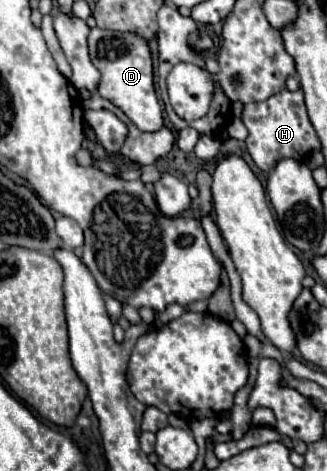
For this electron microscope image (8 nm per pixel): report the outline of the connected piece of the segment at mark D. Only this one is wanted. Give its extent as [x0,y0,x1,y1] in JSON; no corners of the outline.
[89,28,163,132]

